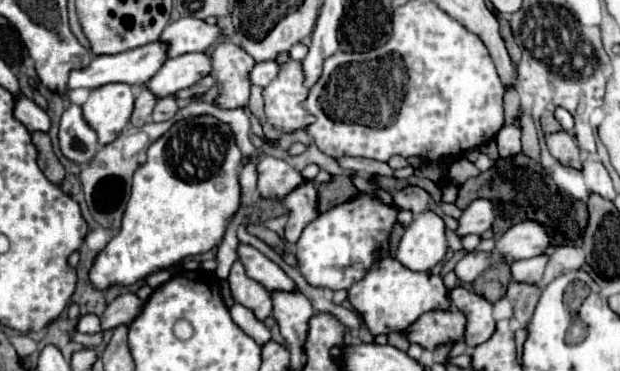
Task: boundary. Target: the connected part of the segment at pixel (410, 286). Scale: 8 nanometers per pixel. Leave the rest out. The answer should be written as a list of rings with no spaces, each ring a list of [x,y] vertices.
[[[387,251],[383,253],[383,259],[365,275],[365,279],[349,289],[349,301],[355,311],[361,313],[367,329],[373,335],[389,335],[391,331],[401,333],[401,329],[405,329],[409,321],[417,321],[421,313],[429,313],[429,309],[449,311],[451,307],[451,297],[441,275],[433,275],[429,271],[413,273],[397,259],[391,259]]]

